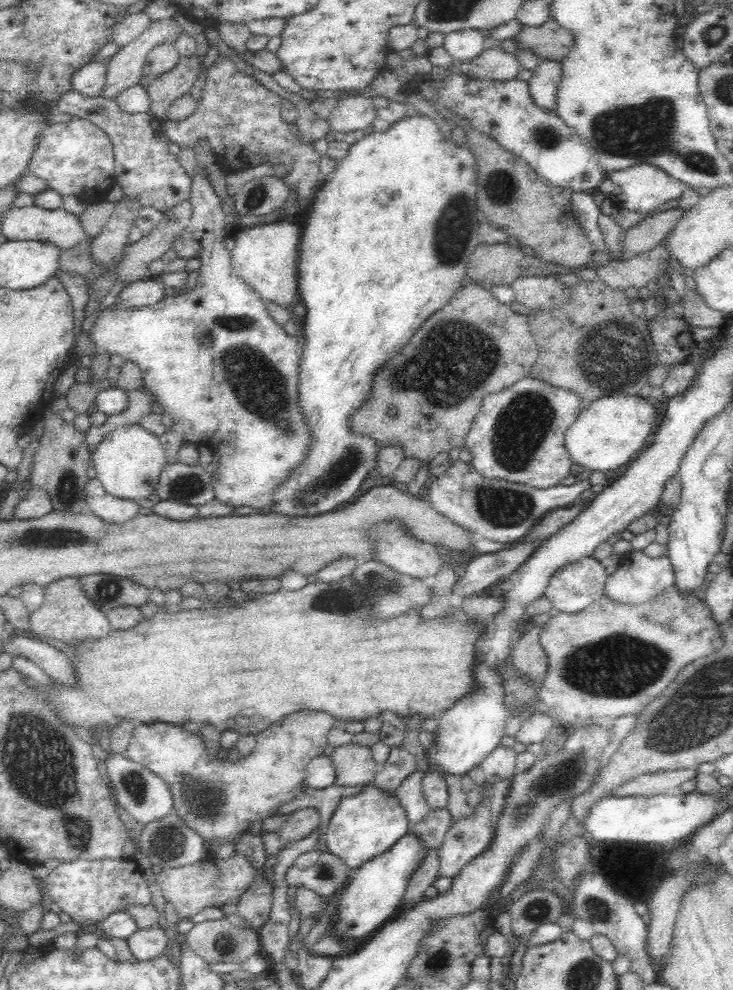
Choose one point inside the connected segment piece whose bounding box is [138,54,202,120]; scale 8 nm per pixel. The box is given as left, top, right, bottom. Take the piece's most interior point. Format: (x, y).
(163, 90)

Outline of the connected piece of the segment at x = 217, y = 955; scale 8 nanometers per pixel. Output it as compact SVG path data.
M224 918L196 923L185 937L187 945L208 963L241 963L262 951L258 930L238 929Z

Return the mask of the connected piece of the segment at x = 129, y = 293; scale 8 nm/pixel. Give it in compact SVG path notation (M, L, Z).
M157 277L135 281L125 285L115 303L124 308L143 307L154 304L167 297L167 288Z

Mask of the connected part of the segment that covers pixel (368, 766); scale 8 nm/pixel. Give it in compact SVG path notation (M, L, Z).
M354 743L336 746L329 750L328 757L334 764L335 783L338 786L362 786L372 783L380 770L368 746Z

